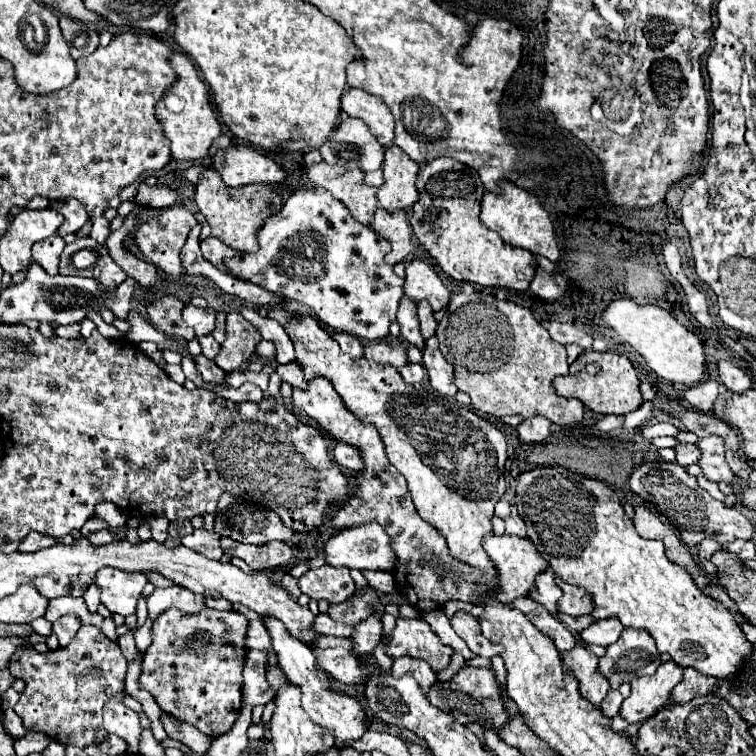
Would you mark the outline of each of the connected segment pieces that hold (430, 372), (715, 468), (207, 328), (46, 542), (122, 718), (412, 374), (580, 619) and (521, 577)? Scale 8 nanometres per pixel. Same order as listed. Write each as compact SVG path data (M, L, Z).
M436 336L425 340L423 364L427 368L427 376L429 376L431 386L435 390L439 390L441 394L455 396L457 386L453 386L453 366L449 362L445 362Z
M707 436L707 438L701 438L697 446L703 452L703 456L699 460L703 474L711 482L725 482L725 484L733 486L737 482L737 476L733 474L733 470L729 468L727 460L725 460L725 440L719 436Z
M187 306L183 308L183 320L187 326L195 330L197 336L211 334L213 332L213 322L215 322L215 310L213 308L197 308L197 306Z
M29 532L27 538L19 546L19 552L37 552L37 550L49 548L53 544L57 544L57 538L51 538L51 536L39 534L39 532Z
M115 700L107 702L103 706L103 718L105 718L105 730L117 734L127 742L129 748L137 750L139 744L139 734L141 734L141 724L137 712L129 710L125 704L119 704Z
M407 364L407 366L401 368L399 372L401 372L403 380L405 380L407 384L413 384L413 386L419 386L419 384L423 382L423 378L425 378L425 368L423 368L421 364Z
M559 614L557 616L569 630L573 630L573 632L581 632L581 630L585 630L585 628L589 628L593 622L595 622L595 618L593 616L569 616L569 614Z
M487 534L483 540L485 552L491 556L491 560L497 566L499 572L499 594L497 600L501 602L513 602L519 596L527 596L531 588L535 586L535 580L541 572L549 570L549 562L539 554L539 550L533 546L529 538L517 538L517 536L495 536Z

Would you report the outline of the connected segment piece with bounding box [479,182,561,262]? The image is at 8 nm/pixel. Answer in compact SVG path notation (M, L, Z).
M503 182L503 194L485 192L485 196L481 200L479 218L487 228L495 230L511 246L525 248L533 254L547 256L553 262L559 260L559 256L561 256L561 248L557 244L557 232L555 232L549 212L541 206L541 202L531 192L517 188L517 184L513 184L513 182Z

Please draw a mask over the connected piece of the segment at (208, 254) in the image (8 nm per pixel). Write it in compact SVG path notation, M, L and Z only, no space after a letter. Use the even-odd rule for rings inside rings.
M209 236L209 238L201 240L201 252L203 252L205 260L209 260L209 262L211 262L213 266L217 266L217 268L223 268L221 262L223 262L225 258L233 258L233 256L239 254L237 250L227 248L227 246L225 246L221 240L217 240L215 236Z

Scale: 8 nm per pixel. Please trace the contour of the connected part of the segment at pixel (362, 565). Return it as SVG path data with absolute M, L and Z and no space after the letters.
M367 522L359 524L355 528L347 528L333 538L327 540L323 552L327 556L327 564L331 566L345 566L345 568L357 568L357 570L383 570L383 572L393 572L397 566L397 554L391 548L391 538L389 534L381 528L377 522Z

